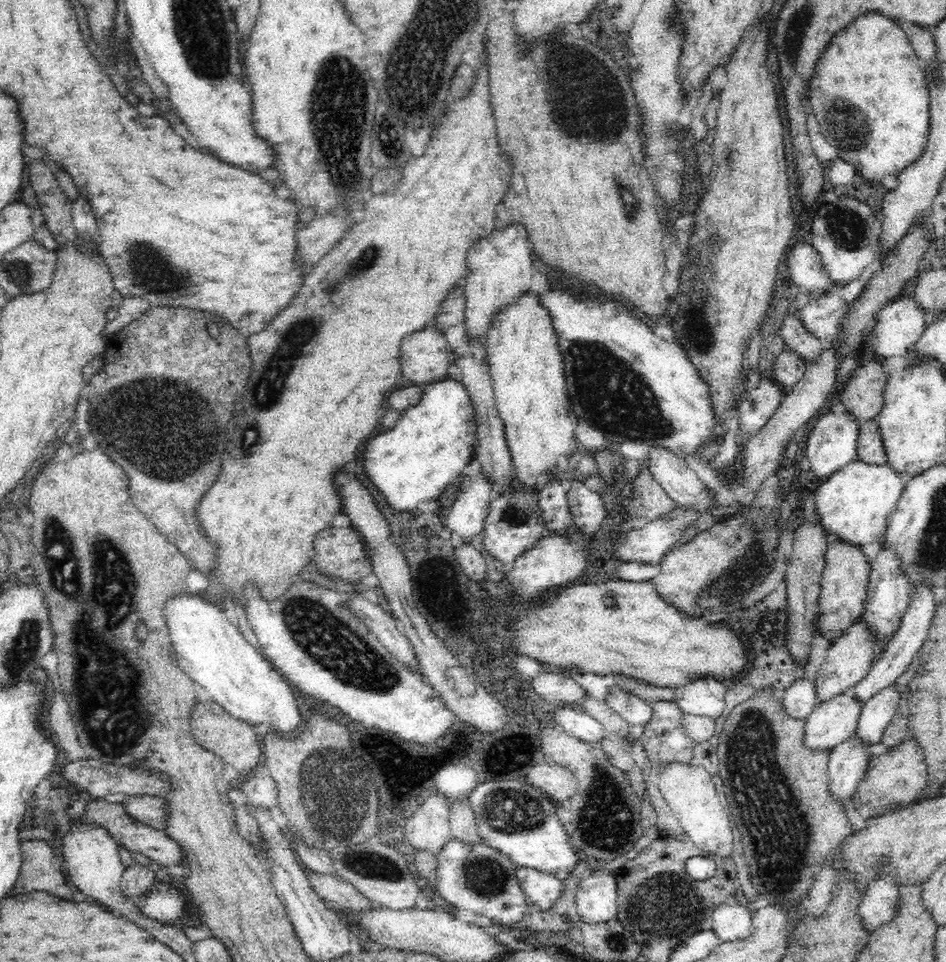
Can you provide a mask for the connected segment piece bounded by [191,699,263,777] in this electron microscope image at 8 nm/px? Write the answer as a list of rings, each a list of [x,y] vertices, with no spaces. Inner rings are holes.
[[[196,699],[191,714],[191,725],[196,740],[206,749],[220,755],[220,759],[231,765],[240,776],[244,777],[261,766],[263,745],[260,742],[261,737],[254,732],[254,724],[233,718],[216,701]]]

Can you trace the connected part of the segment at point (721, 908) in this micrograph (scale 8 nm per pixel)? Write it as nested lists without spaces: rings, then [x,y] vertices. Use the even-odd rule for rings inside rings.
[[[737,902],[716,905],[712,918],[714,933],[724,942],[741,940],[754,930],[753,913]]]

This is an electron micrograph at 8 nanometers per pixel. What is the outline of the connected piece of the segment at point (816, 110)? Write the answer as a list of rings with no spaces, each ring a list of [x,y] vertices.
[[[870,10],[860,12],[848,26],[840,28],[816,60],[809,80],[808,98],[820,132],[838,156],[857,169],[867,182],[881,182],[886,174],[898,176],[908,164],[920,158],[929,133],[930,99],[927,76],[906,32],[896,20]]]

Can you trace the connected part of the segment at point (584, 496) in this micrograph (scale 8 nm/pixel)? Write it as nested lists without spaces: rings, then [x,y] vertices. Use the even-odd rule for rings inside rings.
[[[572,480],[567,483],[567,503],[572,522],[593,540],[606,516],[606,508],[600,494],[592,490],[585,481]]]

